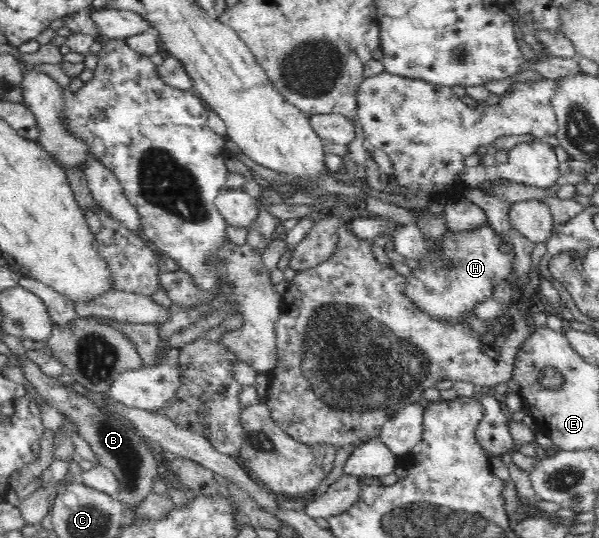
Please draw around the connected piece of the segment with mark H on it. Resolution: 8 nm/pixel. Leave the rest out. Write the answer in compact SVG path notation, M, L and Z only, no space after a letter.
M487 223L463 234L446 231L441 243L441 254L435 252L430 243L427 256L420 261L424 269L414 271L414 275L407 279L405 292L422 311L448 321L465 321L466 311L472 311L474 303L490 297L494 285L509 279L513 269L513 263L510 262L515 259L514 252L508 252L506 244Z

